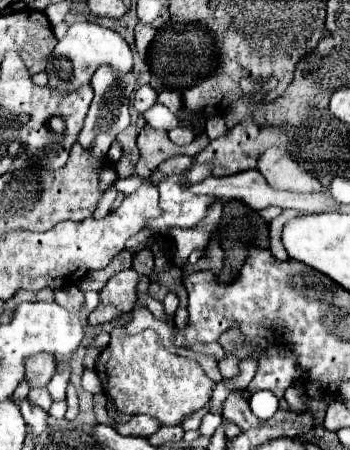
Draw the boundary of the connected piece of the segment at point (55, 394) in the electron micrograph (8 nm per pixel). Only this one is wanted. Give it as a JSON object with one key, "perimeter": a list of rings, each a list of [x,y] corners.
{"perimeter":[[[60,360],[60,366],[56,368],[54,378],[48,384],[48,392],[52,402],[56,400],[64,400],[66,398],[66,386],[70,380],[70,368],[68,368],[68,360]]]}

